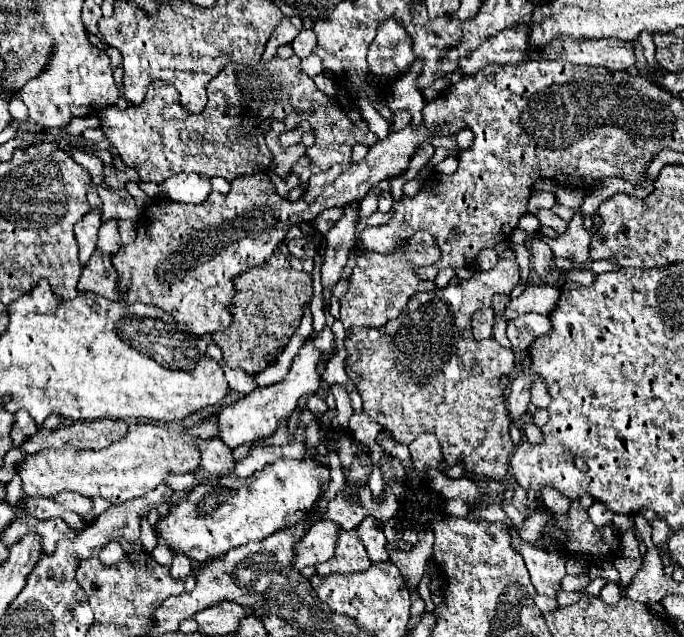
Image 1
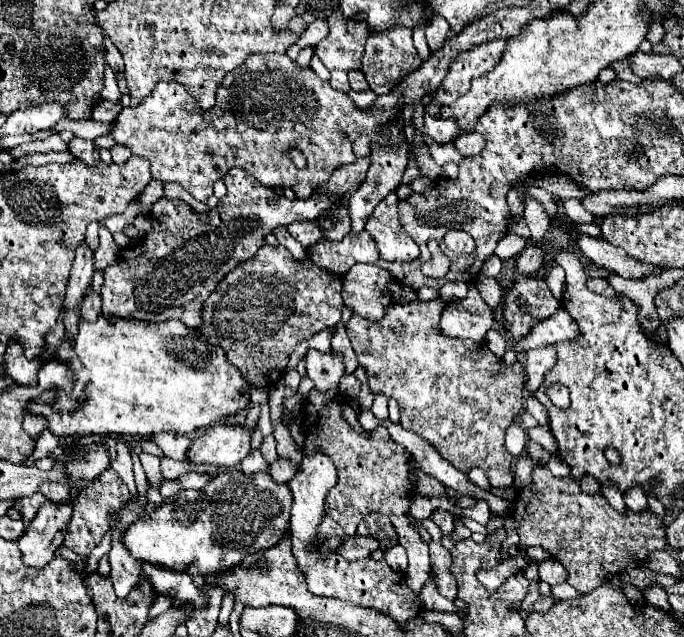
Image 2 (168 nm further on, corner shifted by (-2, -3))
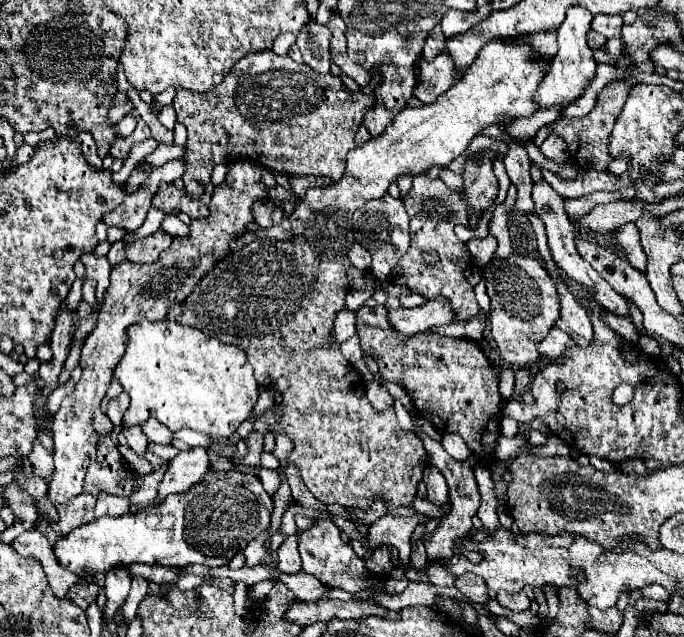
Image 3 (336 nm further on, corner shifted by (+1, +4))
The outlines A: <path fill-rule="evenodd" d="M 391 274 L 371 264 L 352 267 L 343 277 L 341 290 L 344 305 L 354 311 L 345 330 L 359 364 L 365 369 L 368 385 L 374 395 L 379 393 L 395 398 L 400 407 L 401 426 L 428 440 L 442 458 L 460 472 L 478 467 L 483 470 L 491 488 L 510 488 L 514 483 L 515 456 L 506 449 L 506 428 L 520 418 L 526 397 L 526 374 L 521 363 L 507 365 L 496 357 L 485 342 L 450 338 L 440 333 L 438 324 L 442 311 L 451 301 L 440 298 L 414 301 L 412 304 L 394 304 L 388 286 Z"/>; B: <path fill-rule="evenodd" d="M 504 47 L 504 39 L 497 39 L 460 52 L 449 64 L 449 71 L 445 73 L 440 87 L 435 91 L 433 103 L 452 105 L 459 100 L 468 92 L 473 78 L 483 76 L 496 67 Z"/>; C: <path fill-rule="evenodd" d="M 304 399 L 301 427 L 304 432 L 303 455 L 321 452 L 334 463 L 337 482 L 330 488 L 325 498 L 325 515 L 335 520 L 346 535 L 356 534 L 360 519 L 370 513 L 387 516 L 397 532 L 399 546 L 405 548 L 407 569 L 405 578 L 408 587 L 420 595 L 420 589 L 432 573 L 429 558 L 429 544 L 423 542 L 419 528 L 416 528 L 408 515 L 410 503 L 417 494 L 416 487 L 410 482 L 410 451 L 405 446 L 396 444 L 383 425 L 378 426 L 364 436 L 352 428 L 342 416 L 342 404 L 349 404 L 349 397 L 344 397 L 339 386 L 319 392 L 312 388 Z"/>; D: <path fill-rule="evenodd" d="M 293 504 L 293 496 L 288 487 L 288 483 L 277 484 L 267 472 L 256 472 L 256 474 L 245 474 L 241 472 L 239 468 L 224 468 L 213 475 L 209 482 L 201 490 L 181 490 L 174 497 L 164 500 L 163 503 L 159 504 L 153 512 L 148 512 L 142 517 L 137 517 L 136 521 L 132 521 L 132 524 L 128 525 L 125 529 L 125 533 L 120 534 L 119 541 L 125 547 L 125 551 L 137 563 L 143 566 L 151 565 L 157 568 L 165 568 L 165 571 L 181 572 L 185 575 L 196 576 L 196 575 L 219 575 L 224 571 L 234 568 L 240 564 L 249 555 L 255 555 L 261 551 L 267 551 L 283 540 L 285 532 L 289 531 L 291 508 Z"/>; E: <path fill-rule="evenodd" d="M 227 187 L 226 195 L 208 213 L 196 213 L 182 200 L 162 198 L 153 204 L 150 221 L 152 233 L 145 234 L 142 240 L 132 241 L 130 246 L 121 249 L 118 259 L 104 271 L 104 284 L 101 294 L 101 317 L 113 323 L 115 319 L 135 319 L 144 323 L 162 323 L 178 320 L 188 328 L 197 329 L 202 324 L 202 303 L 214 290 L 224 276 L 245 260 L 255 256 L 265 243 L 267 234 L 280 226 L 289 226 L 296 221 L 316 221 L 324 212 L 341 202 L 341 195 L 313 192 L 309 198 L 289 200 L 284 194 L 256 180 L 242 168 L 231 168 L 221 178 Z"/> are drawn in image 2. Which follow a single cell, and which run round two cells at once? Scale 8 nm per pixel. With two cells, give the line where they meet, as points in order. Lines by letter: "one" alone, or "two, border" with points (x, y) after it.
A: two, border (392, 303), (375, 320), (355, 313)
B: one
C: one
D: one
E: one

